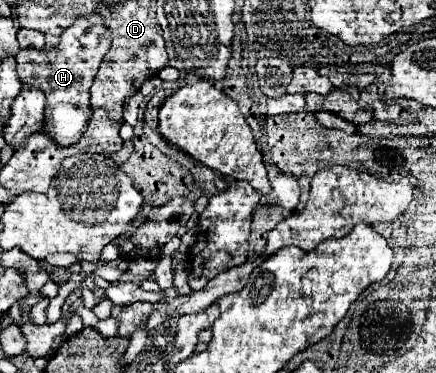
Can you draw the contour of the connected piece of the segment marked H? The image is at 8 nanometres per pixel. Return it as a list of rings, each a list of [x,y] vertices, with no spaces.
[[[76,19],[74,25],[66,27],[60,35],[60,43],[50,49],[22,49],[18,53],[16,73],[22,85],[32,85],[46,95],[44,109],[44,133],[48,133],[56,145],[70,147],[80,141],[90,117],[90,87],[96,77],[96,71],[108,53],[112,41],[108,27],[102,23],[90,23],[88,19]]]

